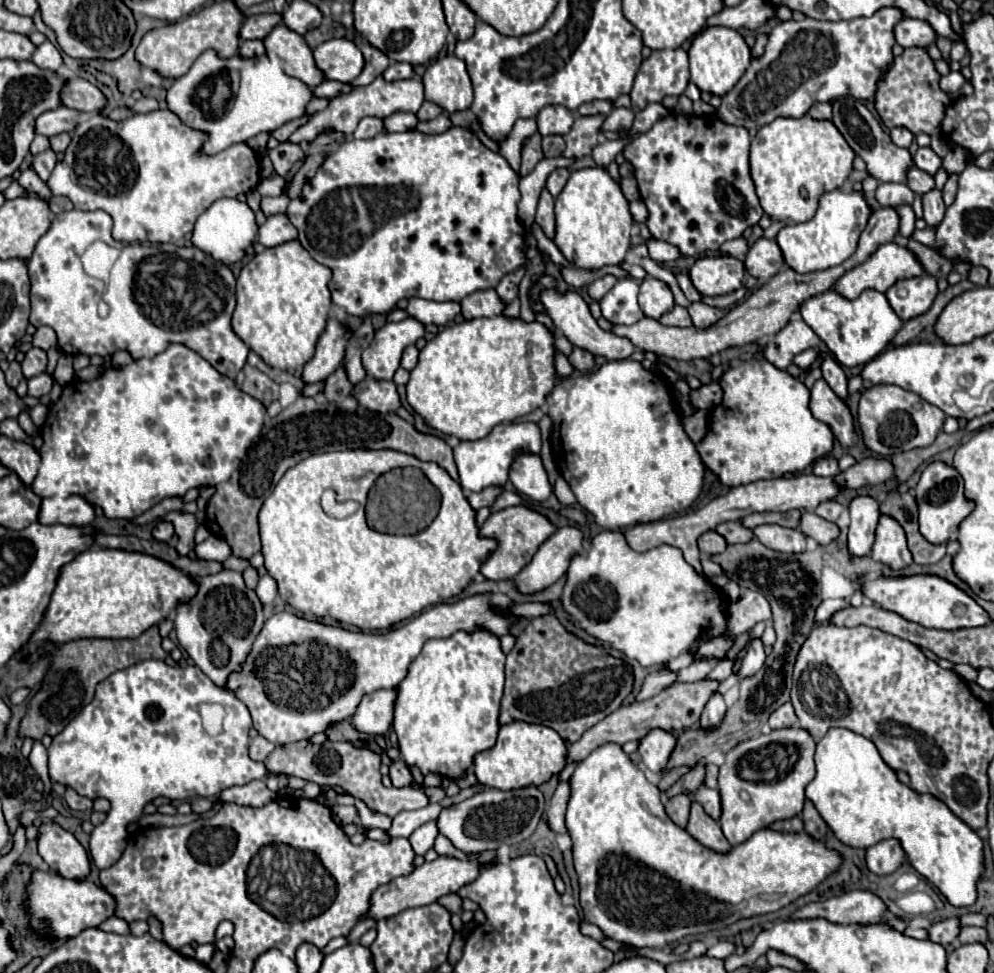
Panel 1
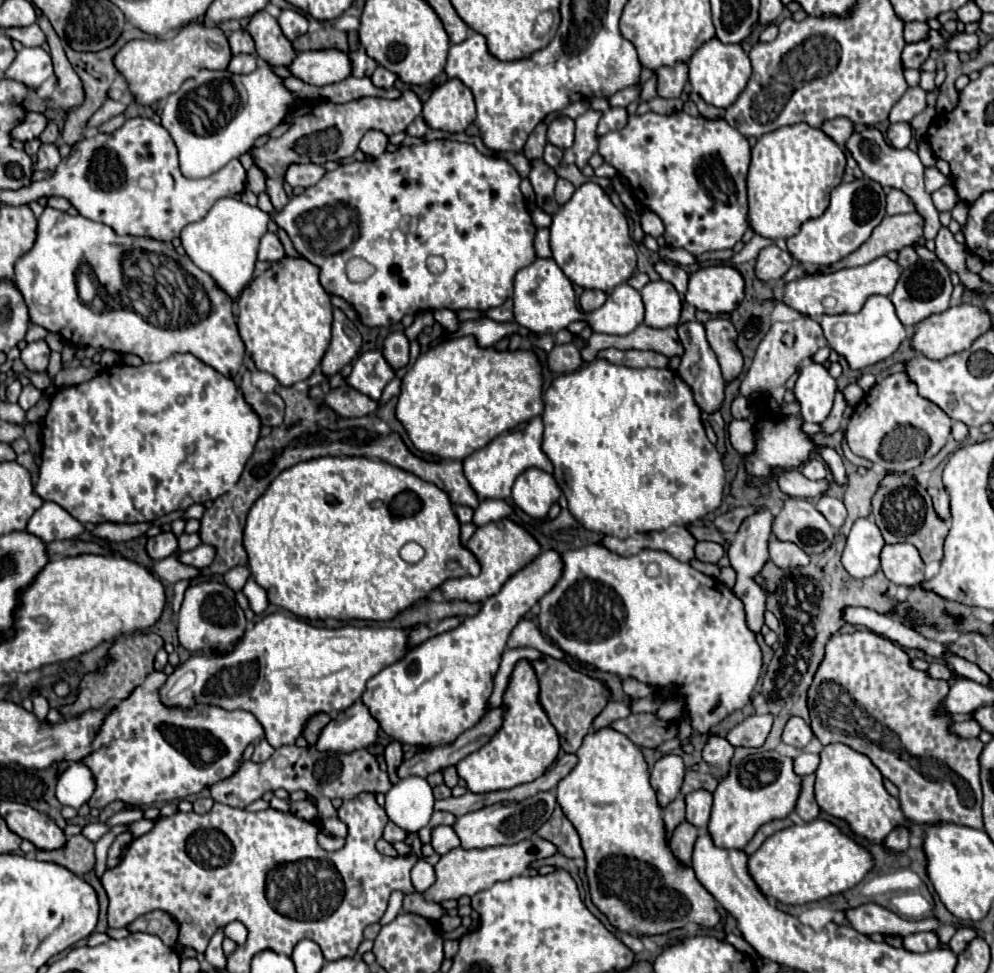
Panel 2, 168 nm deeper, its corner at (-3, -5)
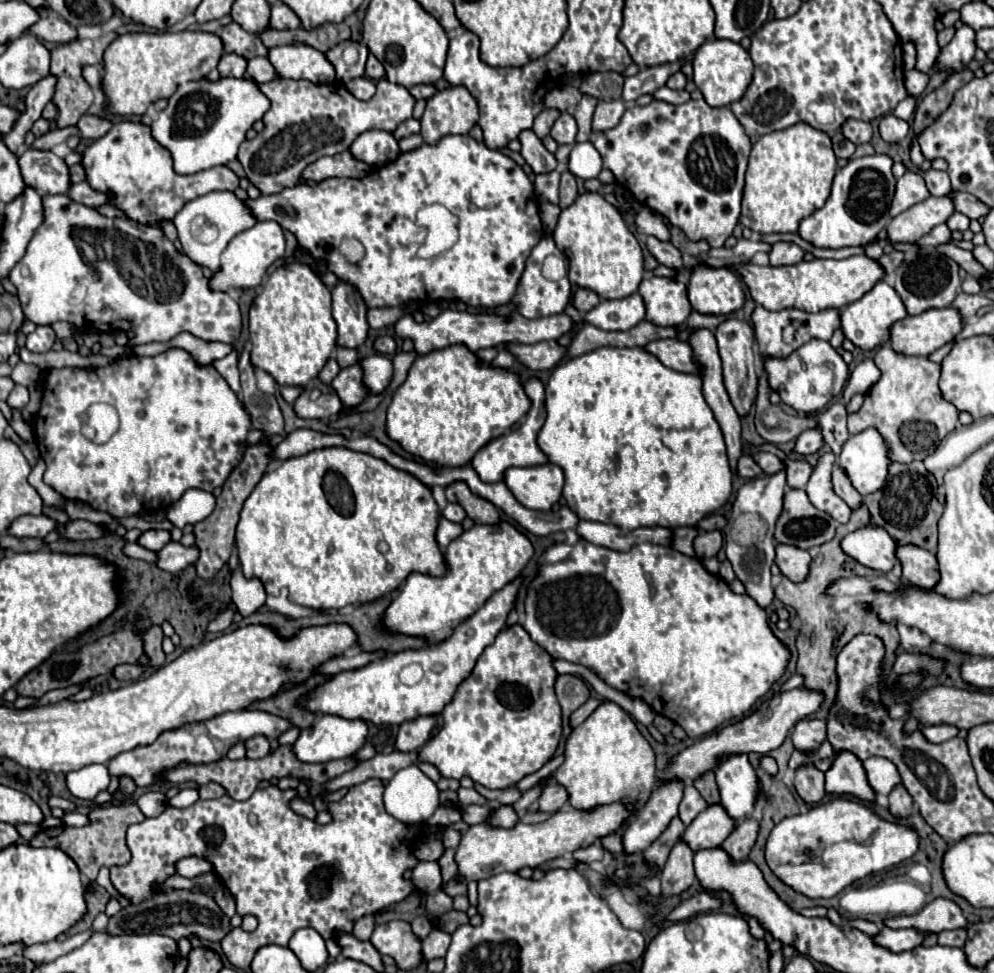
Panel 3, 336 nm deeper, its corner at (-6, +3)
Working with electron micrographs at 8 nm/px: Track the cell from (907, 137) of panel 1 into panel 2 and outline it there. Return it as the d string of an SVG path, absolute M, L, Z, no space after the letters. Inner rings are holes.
M896 122L888 128L888 140L894 148L908 148L912 142L912 126L908 122Z

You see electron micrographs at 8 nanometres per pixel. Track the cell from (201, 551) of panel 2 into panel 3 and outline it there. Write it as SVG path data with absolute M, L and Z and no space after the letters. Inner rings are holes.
M169 542L161 552L157 552L157 566L167 572L181 572L185 566L197 562L197 548L195 546L181 546L179 542Z

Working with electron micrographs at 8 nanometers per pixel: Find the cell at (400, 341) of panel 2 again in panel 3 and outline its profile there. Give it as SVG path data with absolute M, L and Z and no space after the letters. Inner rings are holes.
M379 336L379 338L375 338L373 348L375 348L377 352L385 354L385 356L393 356L393 354L395 354L397 344L395 344L395 340L393 340L391 336Z

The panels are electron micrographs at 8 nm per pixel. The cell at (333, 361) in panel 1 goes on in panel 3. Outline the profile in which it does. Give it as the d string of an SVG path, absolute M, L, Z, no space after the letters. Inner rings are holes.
M339 280L333 288L333 318L337 322L337 342L347 348L357 348L367 338L367 304L349 282Z

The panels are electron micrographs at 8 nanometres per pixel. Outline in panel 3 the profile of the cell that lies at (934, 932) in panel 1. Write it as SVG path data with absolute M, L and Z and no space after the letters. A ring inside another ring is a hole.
M883 926L879 930L879 934L873 936L873 942L881 948L887 948L891 952L907 952L917 948L923 942L923 934L917 932L915 928L907 928L907 930L893 930Z

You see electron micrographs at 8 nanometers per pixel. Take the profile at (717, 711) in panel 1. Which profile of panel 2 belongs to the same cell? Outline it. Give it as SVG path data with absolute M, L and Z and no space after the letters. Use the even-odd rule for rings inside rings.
M710 734L706 740L706 746L702 750L702 758L704 762L708 762L710 766L722 768L724 772L730 768L730 758L734 754L734 746L726 740L726 736L720 734Z

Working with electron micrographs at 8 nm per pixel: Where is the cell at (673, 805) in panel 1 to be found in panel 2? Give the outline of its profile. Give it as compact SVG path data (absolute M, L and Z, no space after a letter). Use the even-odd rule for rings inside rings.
M688 820L678 824L678 828L674 830L674 836L670 838L670 848L678 860L682 860L686 864L690 862L696 836L698 836L698 828L694 828Z

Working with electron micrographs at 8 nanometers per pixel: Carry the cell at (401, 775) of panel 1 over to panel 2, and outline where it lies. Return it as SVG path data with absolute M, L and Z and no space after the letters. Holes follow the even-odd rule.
M392 741L384 750L385 761L388 762L388 776L390 776L390 782L396 784L400 778L396 774L398 766L404 760L404 752L402 750L402 745L398 744L398 741Z

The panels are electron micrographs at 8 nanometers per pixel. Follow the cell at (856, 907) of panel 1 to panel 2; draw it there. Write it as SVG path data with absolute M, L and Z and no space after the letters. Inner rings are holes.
M874 902L856 906L856 908L848 908L848 910L844 910L844 914L846 914L848 924L866 936L872 936L872 934L908 936L912 932L926 932L926 930L938 928L938 920L934 920L934 918L906 920Z

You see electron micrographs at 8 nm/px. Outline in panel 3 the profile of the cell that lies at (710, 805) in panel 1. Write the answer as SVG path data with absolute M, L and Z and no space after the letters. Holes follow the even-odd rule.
M691 782L685 784L683 788L683 800L679 804L679 818L683 820L683 824L691 824L695 820L695 816L699 812L703 812L707 808L707 802L701 798L701 794L697 792L697 788L693 788Z

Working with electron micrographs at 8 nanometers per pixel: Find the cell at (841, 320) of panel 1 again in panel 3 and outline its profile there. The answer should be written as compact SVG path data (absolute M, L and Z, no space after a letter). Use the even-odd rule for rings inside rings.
M881 280L861 300L841 310L841 328L845 332L845 338L849 338L855 346L859 346L861 350L873 350L875 346L883 344L889 338L891 324L897 320L903 320L905 316L907 316L907 310L903 306L903 300L895 292L895 288L891 288Z

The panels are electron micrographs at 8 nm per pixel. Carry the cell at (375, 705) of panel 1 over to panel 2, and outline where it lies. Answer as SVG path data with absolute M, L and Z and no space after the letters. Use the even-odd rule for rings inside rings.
M356 702L348 710L340 712L322 732L316 748L322 752L352 752L368 748L378 738L380 724L370 716L366 704Z

